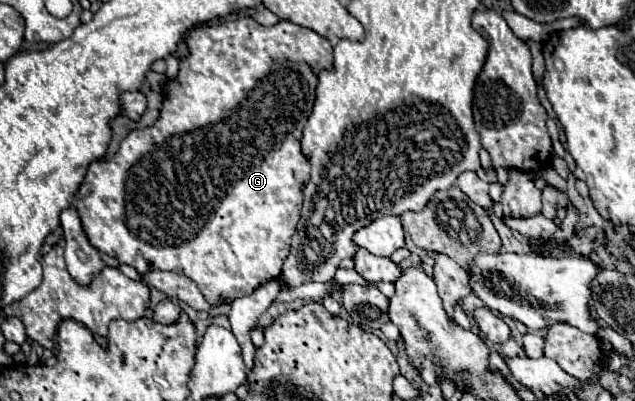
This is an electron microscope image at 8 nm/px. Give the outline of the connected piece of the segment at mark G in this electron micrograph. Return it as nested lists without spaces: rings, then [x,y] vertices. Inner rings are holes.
[[[253,18],[225,20],[219,24],[201,24],[187,32],[185,44],[189,54],[179,62],[177,78],[171,78],[163,84],[163,104],[159,118],[147,128],[133,128],[119,144],[117,152],[109,160],[93,160],[87,168],[85,180],[77,190],[77,212],[83,224],[83,230],[99,252],[117,258],[121,264],[133,266],[137,272],[147,274],[151,270],[169,270],[189,276],[201,290],[201,294],[215,306],[219,296],[225,296],[229,302],[241,296],[251,294],[257,286],[275,280],[281,274],[281,266],[291,250],[291,238],[297,230],[303,204],[303,188],[309,180],[309,158],[301,150],[301,136],[305,122],[311,114],[315,100],[317,74],[323,68],[333,68],[333,46],[327,38],[317,32],[297,26],[287,20],[279,20],[275,26],[261,26]]]

